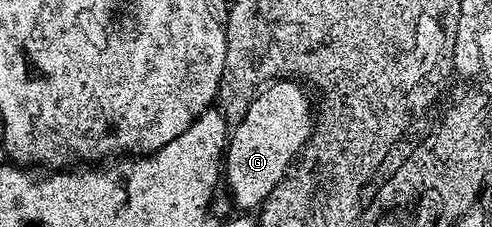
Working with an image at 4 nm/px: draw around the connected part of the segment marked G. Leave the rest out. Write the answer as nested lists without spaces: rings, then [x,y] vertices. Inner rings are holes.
[[[290,78],[268,83],[251,101],[247,113],[230,129],[225,149],[225,188],[227,184],[232,202],[239,207],[236,209],[255,210],[262,206],[284,176],[288,175],[289,169],[311,139],[313,100],[303,93],[303,86]]]

